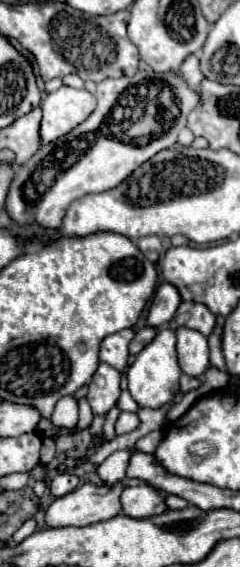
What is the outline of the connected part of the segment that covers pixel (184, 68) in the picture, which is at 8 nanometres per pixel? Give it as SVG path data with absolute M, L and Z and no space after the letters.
M190 55L182 65L180 69L176 71L176 75L180 75L184 79L184 83L188 83L188 87L198 87L200 81L204 79L200 67L198 67L198 57L196 55Z

